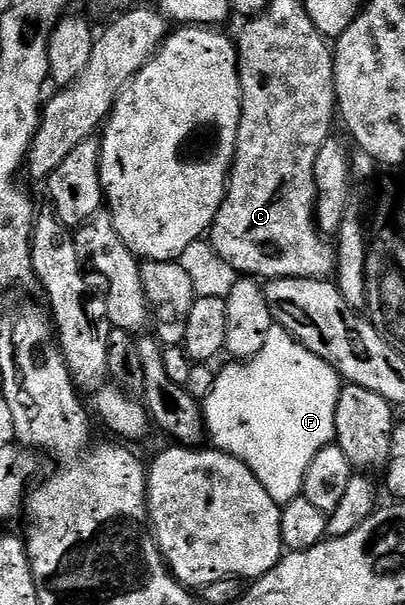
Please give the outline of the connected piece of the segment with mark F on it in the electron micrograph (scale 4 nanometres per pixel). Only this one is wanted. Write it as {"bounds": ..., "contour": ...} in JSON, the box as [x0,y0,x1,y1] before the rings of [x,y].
{"bounds":[202,326,341,506],"contour":[[[273,326],[269,336],[266,337],[266,343],[263,344],[262,350],[258,350],[258,354],[253,360],[228,362],[224,369],[219,369],[216,372],[214,390],[210,390],[210,394],[202,402],[207,439],[210,441],[211,447],[241,460],[254,474],[254,478],[258,478],[258,482],[262,482],[262,490],[266,490],[266,494],[270,494],[270,498],[274,498],[276,504],[283,506],[303,493],[304,475],[306,470],[310,470],[310,462],[314,462],[314,454],[318,454],[318,450],[322,450],[327,444],[335,441],[334,414],[338,406],[341,387],[340,375],[329,364],[322,362],[322,358],[318,358],[318,354],[310,354],[310,350],[306,350],[306,346],[298,343],[289,332]]]}

